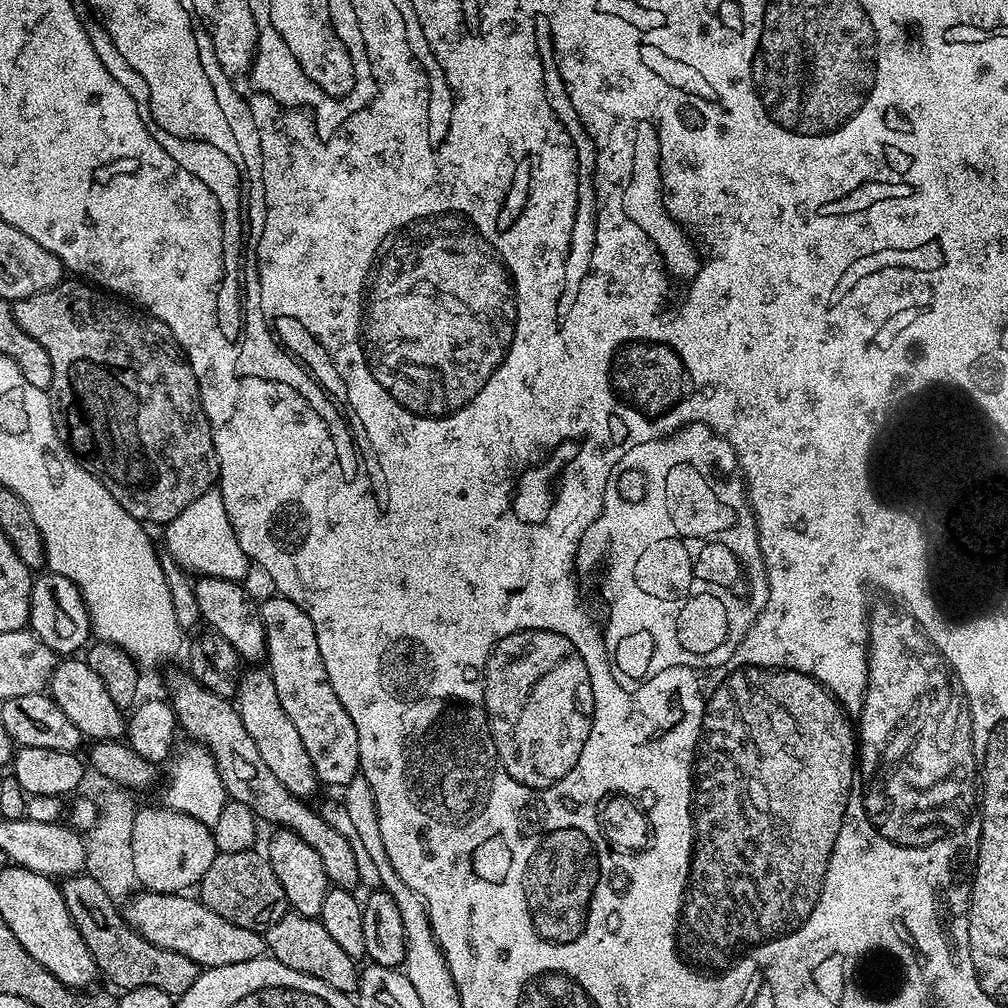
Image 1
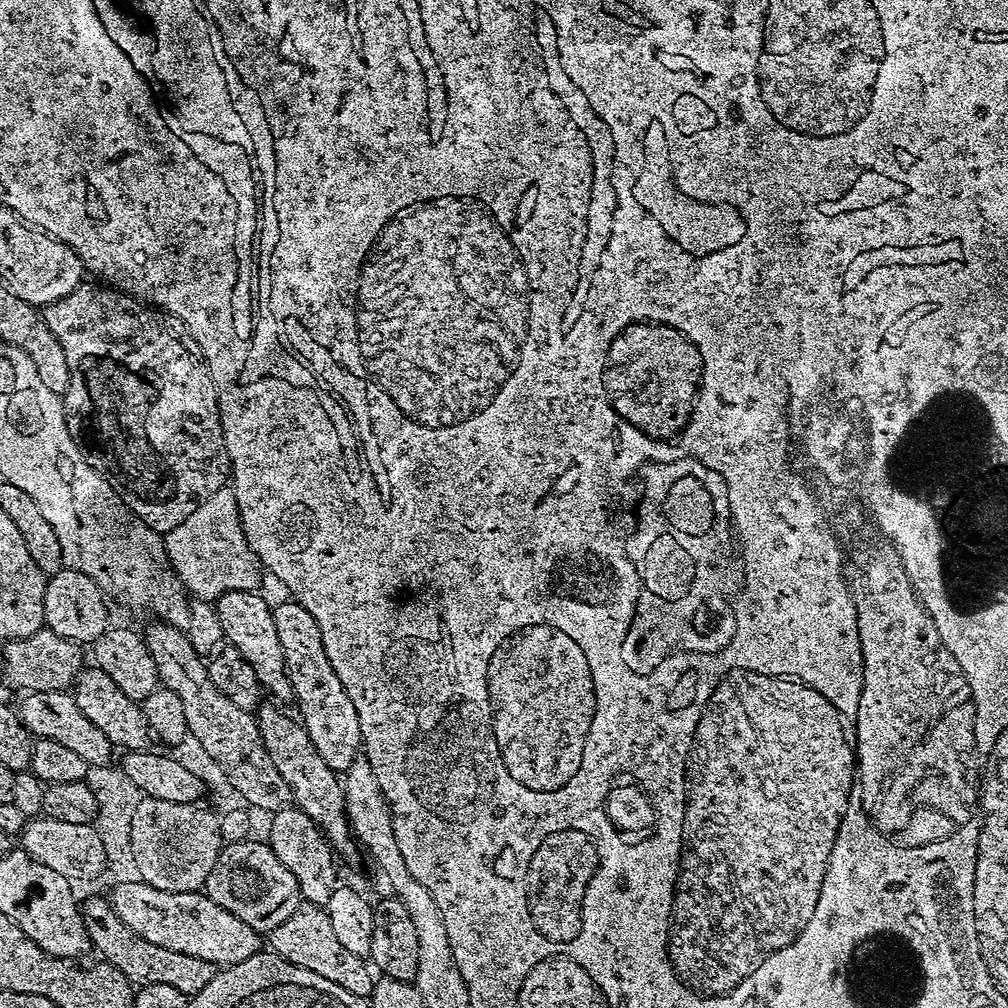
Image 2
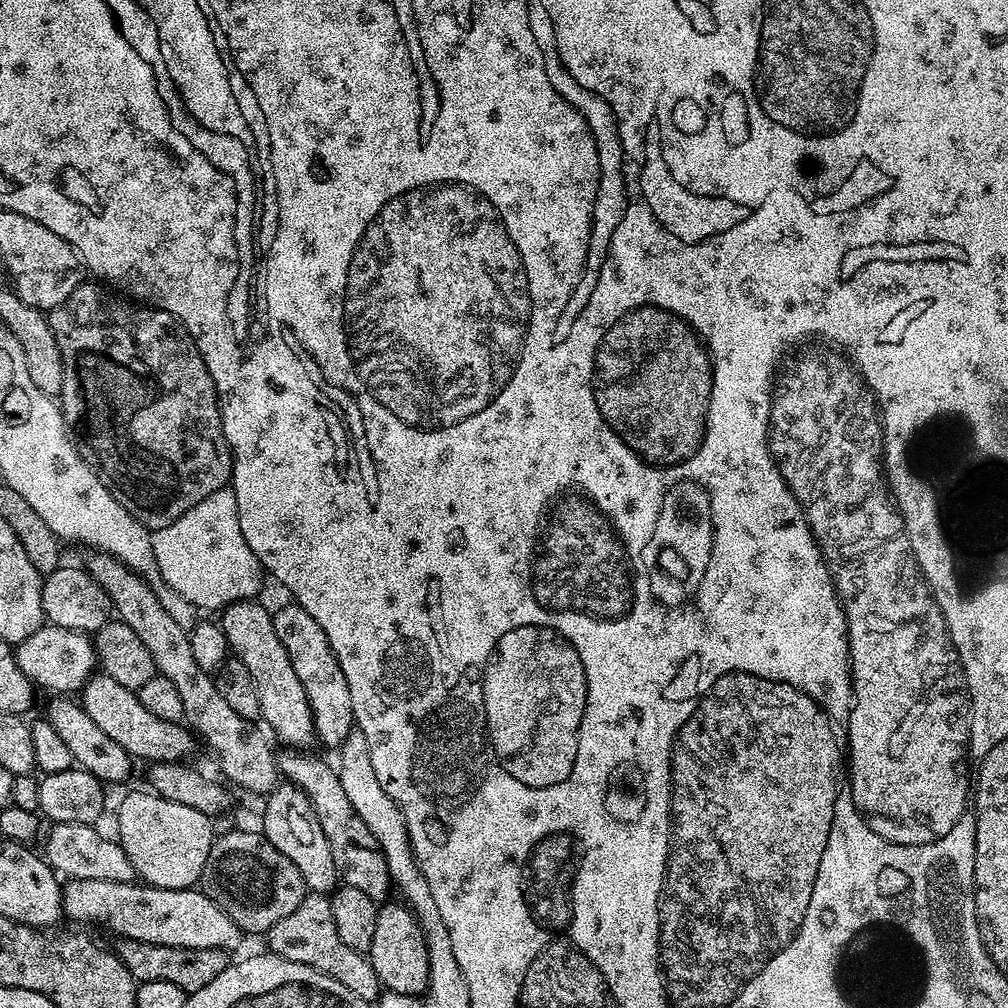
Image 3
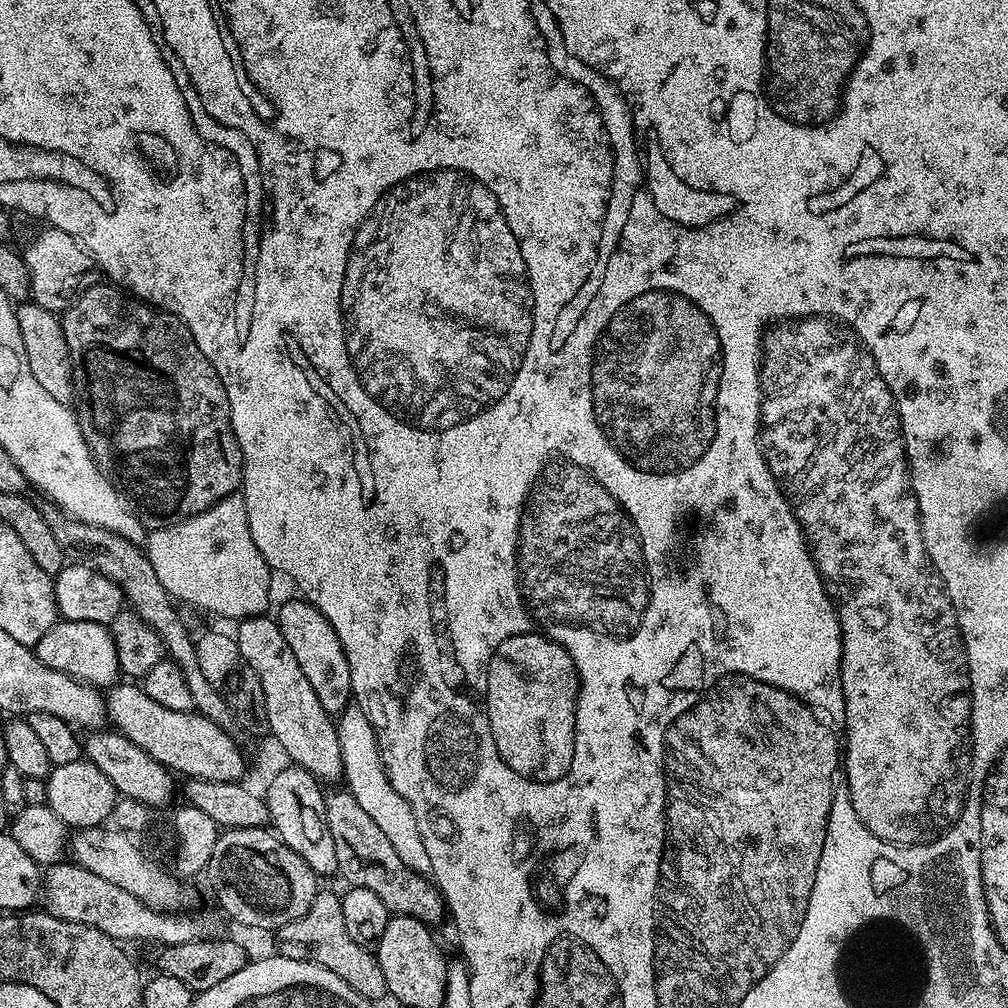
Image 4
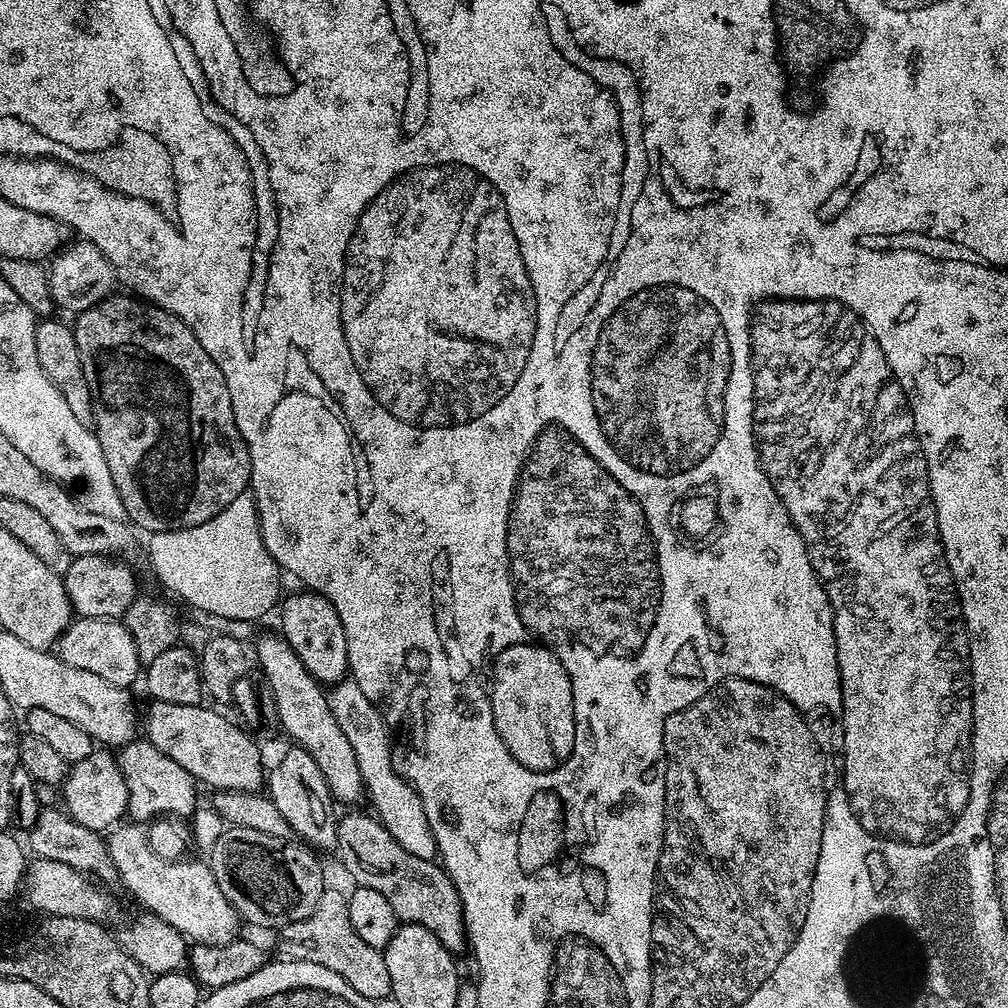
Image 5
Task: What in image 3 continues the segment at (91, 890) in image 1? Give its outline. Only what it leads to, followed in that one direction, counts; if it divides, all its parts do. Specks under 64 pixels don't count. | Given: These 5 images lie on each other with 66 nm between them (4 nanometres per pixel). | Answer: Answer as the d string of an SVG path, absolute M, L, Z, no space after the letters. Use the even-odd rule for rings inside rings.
M119 937L115 942L116 955L137 982L174 982L174 986L189 994L202 990L202 986L210 986L210 982L214 982L214 978L218 978L218 974L222 974L222 970L226 970L230 963L229 953L218 948L186 949L160 946L125 937Z

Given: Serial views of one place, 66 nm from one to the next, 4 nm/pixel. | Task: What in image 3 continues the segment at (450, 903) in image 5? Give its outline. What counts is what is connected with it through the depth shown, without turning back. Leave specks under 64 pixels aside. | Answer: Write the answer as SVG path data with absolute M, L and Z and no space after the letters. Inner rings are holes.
M284 750L284 753L280 752L278 756L279 775L287 783L299 786L306 794L306 798L310 798L310 802L314 806L314 814L322 826L322 834L326 834L326 842L330 842L330 854L334 854L337 877L347 887L362 890L362 894L366 894L374 901L387 901L389 899L388 880L390 884L388 860L377 847L374 834L370 834L366 822L362 822L362 818L354 810L354 806L350 806L350 798L346 798L346 790L342 790L339 771L333 765L331 768L322 757L315 756L314 753L315 751L312 750Z

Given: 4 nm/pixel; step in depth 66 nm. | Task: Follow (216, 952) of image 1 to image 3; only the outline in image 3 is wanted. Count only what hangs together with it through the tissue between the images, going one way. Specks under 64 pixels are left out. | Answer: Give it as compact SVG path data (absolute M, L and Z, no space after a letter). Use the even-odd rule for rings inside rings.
M68 880L62 888L62 912L65 917L77 920L77 925L101 924L116 932L117 937L149 942L160 946L178 946L186 949L218 948L234 952L244 934L228 914L211 898L196 888L174 890L157 888L138 882L110 882L109 880Z

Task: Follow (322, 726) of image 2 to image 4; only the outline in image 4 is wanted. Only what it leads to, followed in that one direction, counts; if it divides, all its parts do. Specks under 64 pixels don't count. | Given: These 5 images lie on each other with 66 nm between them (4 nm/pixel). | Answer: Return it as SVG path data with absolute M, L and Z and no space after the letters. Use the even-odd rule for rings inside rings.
M303 598L288 600L280 608L280 613L275 613L274 619L282 630L282 638L286 638L286 643L290 645L290 651L294 653L294 658L298 658L298 666L302 666L302 674L310 681L310 686L314 686L314 694L318 694L318 702L331 714L339 714L349 707L353 699L352 683L350 682L350 662L346 662L346 654L342 650L342 642L338 642L338 634L334 634L334 626L326 622L326 618L310 601Z

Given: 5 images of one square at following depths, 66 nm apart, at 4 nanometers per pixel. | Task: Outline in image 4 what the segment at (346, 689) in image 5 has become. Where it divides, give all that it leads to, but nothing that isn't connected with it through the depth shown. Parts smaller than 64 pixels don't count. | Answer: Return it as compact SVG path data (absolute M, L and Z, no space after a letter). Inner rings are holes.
M349 706L339 713L338 742L344 767L342 780L343 783L348 783L345 784L347 791L352 793L358 806L362 806L362 810L366 810L370 818L374 818L374 823L381 828L382 834L386 834L390 846L394 846L398 858L402 858L408 868L421 874L431 873L430 854L426 854L426 842L422 842L422 834L418 834L414 810L410 810L406 798L402 798L398 790L394 790L380 757L374 726L370 726L370 718L362 714L359 706Z

